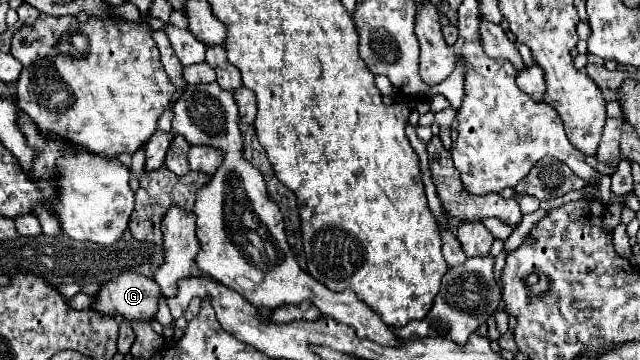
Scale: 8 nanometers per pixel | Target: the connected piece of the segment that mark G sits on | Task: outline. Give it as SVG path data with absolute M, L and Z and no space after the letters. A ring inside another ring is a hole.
M125 272L101 286L93 296L93 310L105 316L121 314L127 322L153 320L159 296L159 286L155 286L151 278Z

